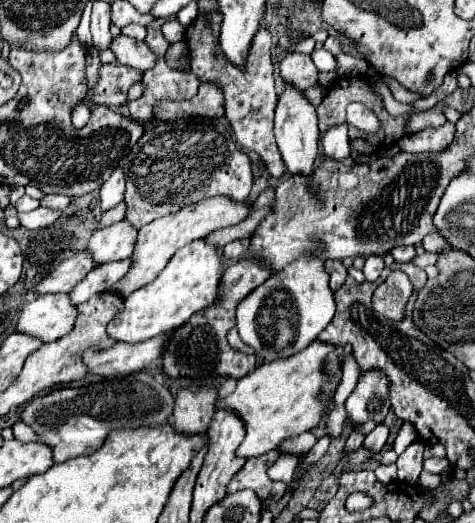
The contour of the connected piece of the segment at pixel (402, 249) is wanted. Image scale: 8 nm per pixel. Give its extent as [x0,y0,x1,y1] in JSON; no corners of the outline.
[391,246,415,262]

